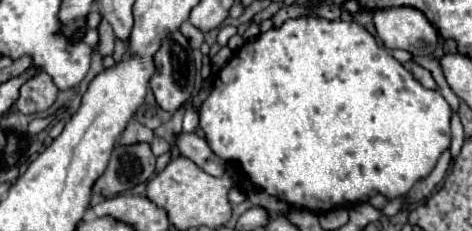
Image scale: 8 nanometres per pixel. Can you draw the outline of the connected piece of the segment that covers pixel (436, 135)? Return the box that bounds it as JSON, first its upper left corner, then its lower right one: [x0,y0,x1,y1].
[200,18,452,214]

